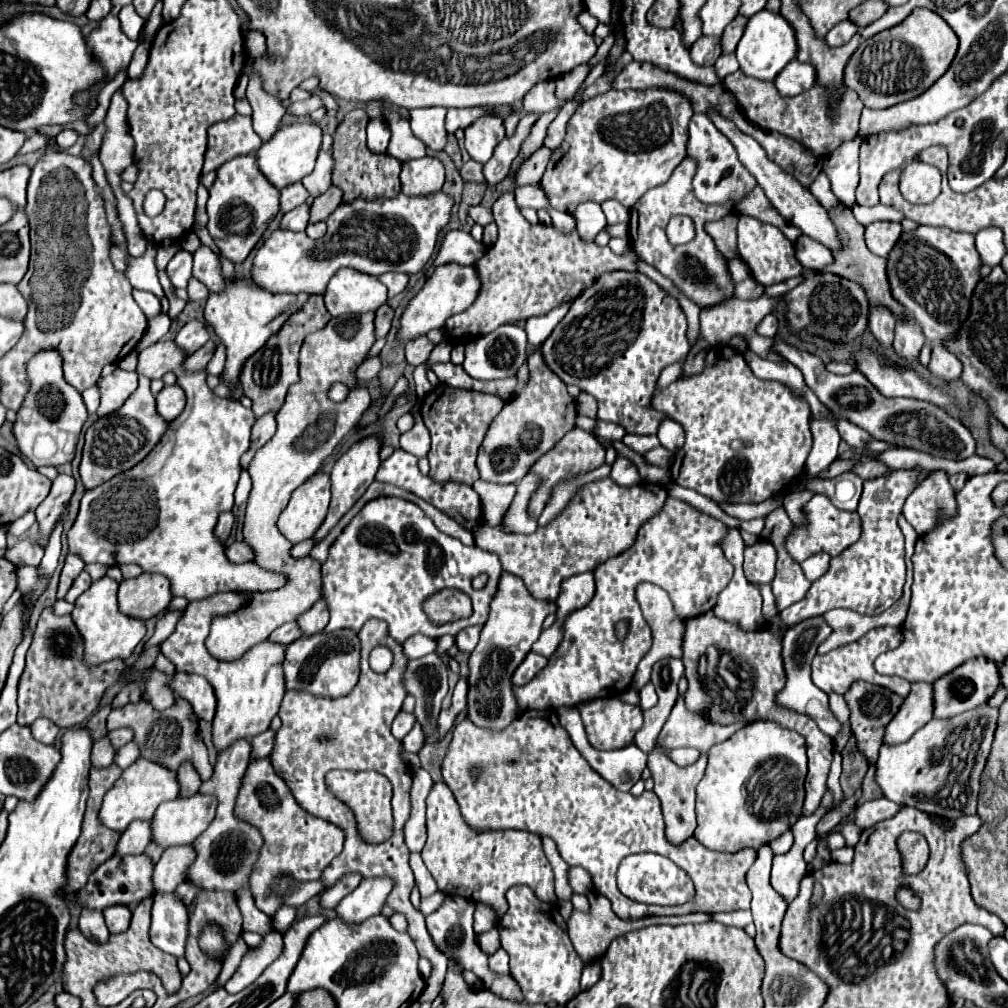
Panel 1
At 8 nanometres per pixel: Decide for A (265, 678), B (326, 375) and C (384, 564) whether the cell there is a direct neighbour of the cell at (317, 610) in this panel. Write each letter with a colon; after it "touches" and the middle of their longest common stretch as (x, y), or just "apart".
A: apart
B: touches (306, 610)
C: touches (328, 613)

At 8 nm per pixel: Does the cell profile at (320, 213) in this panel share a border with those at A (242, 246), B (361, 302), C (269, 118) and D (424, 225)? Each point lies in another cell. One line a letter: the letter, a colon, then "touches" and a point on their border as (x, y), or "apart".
A: apart
B: apart
C: apart
D: touches (332, 212)

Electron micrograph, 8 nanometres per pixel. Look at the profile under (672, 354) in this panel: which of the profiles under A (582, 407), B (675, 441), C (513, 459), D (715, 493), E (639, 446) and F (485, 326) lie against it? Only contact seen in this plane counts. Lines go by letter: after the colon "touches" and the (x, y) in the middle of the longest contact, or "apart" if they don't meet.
A: touches (595, 400)
B: touches (658, 425)
C: touches (550, 368)
D: touches (653, 407)
E: touches (641, 433)
F: touches (614, 270)

